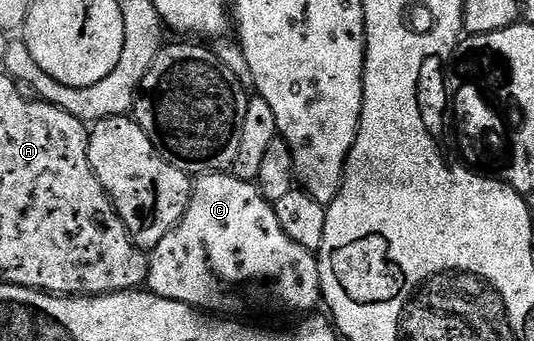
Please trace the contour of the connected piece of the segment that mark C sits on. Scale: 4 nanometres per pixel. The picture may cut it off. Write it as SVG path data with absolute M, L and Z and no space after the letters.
M215 172L213 174L200 174L193 179L190 187L190 203L184 212L182 218L169 232L164 236L164 240L160 240L160 244L156 244L156 248L149 251L150 267L148 268L148 276L145 285L150 293L160 296L166 300L176 300L183 302L196 310L203 312L213 312L218 316L234 316L238 309L242 306L242 298L254 302L271 302L274 306L279 306L282 310L310 310L314 305L319 305L322 298L322 285L320 284L320 268L315 251L308 248L300 248L300 244L296 244L296 240L292 240L292 236L288 236L284 232L284 228L280 228L280 220L276 220L276 212L273 205L266 201L266 198L258 191L254 182L245 182L240 180L232 172Z

